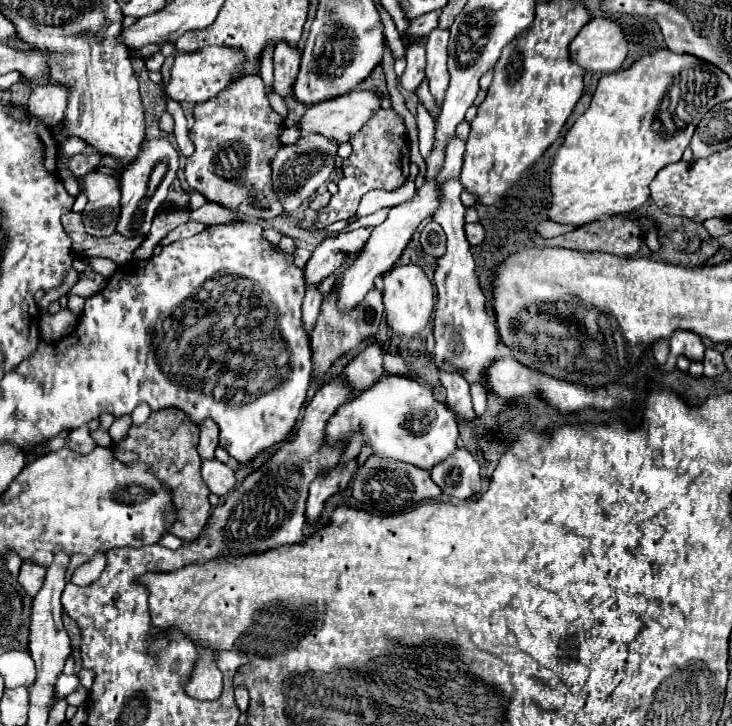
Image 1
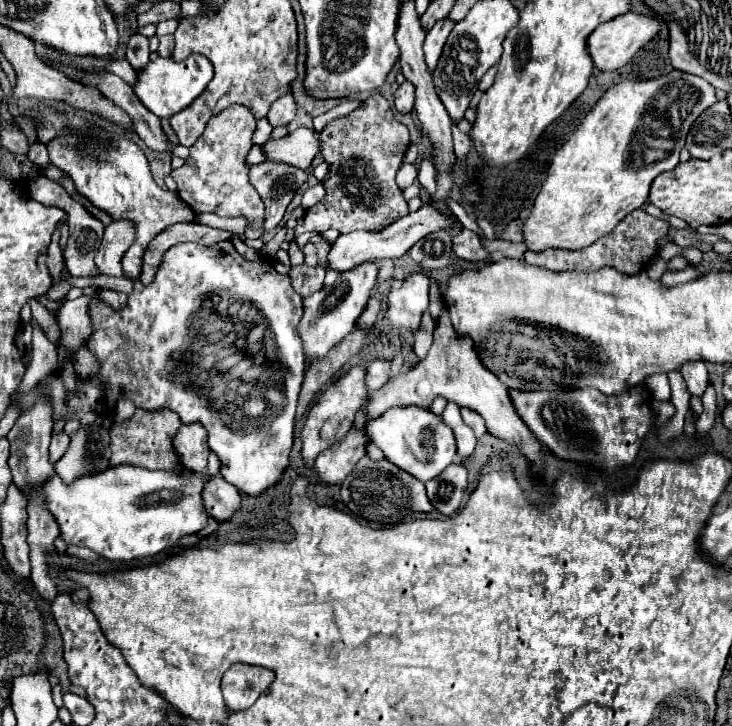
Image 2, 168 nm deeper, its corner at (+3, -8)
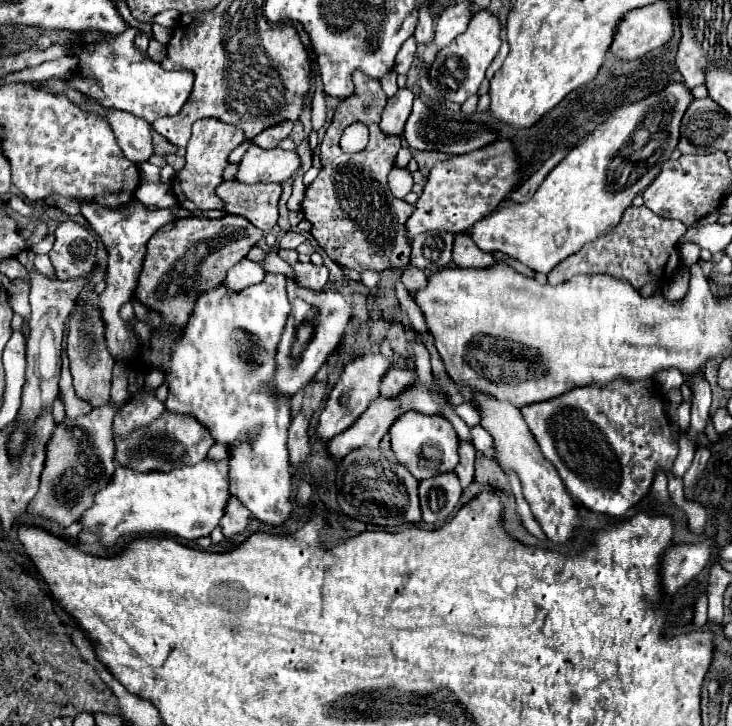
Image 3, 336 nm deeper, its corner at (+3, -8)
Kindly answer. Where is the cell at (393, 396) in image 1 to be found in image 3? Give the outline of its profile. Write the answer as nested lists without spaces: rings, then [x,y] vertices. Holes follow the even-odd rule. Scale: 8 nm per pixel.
[[[406,412],[392,424],[390,438],[392,452],[396,454],[398,462],[404,464],[418,480],[426,480],[442,472],[452,472],[458,464],[458,436],[452,424],[440,414],[424,416],[418,412]]]

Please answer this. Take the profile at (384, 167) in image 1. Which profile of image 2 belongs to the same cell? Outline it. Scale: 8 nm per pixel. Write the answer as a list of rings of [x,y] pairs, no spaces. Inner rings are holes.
[[[380,94],[370,96],[364,108],[350,112],[346,118],[338,118],[330,122],[320,136],[322,136],[322,156],[330,164],[330,180],[324,182],[324,188],[326,188],[324,200],[312,206],[306,212],[304,222],[296,226],[296,238],[290,242],[290,250],[288,250],[292,266],[298,266],[300,262],[300,246],[296,242],[300,232],[320,232],[330,228],[336,228],[342,234],[348,234],[352,230],[380,230],[390,222],[398,220],[400,216],[408,214],[408,204],[402,196],[402,190],[396,184],[396,172],[402,166],[406,148],[410,146],[410,136],[408,136],[408,128],[394,118],[394,112],[384,96]]]

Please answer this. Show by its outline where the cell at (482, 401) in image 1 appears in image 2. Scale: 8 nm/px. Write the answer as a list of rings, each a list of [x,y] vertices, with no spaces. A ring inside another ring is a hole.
[[[462,408],[462,418],[474,430],[476,438],[482,438],[482,434],[486,432],[486,424],[484,424],[482,416],[478,416],[476,412],[470,412],[470,408]]]

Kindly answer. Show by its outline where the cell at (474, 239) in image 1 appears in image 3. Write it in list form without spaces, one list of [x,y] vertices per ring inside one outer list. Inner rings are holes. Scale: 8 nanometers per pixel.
[[[458,234],[454,240],[452,262],[460,268],[486,268],[494,266],[496,258],[486,252],[478,252],[476,244],[470,240],[468,234]]]

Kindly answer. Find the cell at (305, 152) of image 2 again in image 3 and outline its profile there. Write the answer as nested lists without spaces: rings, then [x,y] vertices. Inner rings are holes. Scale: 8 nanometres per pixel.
[[[252,144],[240,160],[234,178],[242,184],[284,182],[290,176],[294,176],[298,168],[300,158],[296,152],[286,152],[282,148],[262,150],[256,144]]]

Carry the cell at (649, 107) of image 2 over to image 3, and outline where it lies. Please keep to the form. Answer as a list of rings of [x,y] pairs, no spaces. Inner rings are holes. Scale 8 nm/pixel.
[[[672,84],[664,92],[652,94],[646,100],[620,106],[616,112],[610,114],[604,124],[598,124],[598,128],[590,136],[586,136],[576,148],[566,154],[566,158],[546,176],[542,186],[528,202],[500,208],[498,212],[474,222],[466,230],[466,234],[476,242],[482,252],[502,252],[526,264],[534,272],[548,274],[558,262],[578,252],[586,242],[610,232],[622,218],[622,212],[630,206],[632,198],[652,184],[652,180],[660,174],[662,162],[666,162],[678,146],[680,120],[690,100],[692,96],[682,84]]]

